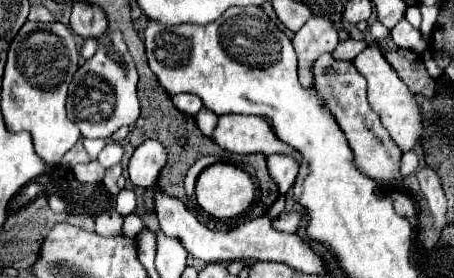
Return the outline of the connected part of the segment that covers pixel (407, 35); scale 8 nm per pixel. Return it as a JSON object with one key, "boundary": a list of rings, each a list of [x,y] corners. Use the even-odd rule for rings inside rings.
{"boundary":[[[405,17],[391,29],[391,37],[393,37],[393,43],[397,47],[407,47],[407,49],[415,49],[417,53],[423,53],[425,51],[425,41],[419,33],[419,29],[415,29]]]}

